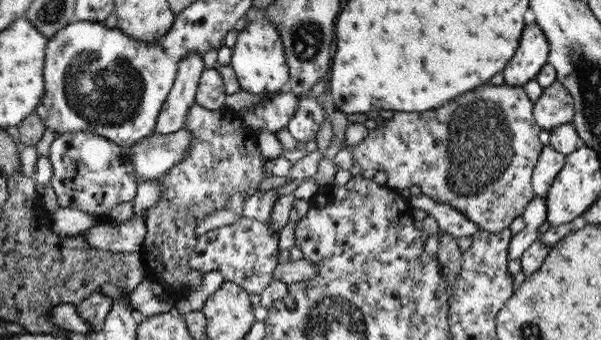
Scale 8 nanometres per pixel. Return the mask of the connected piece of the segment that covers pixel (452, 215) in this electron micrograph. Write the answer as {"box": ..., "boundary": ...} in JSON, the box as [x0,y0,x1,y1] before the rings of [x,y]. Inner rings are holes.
{"box":[410,194,479,239],"boundary":[[[423,194],[413,195],[410,199],[413,208],[423,210],[434,217],[439,224],[439,230],[452,234],[456,239],[472,237],[479,231],[479,227],[471,222],[471,219],[467,219],[465,215],[448,204],[439,204]]]}

